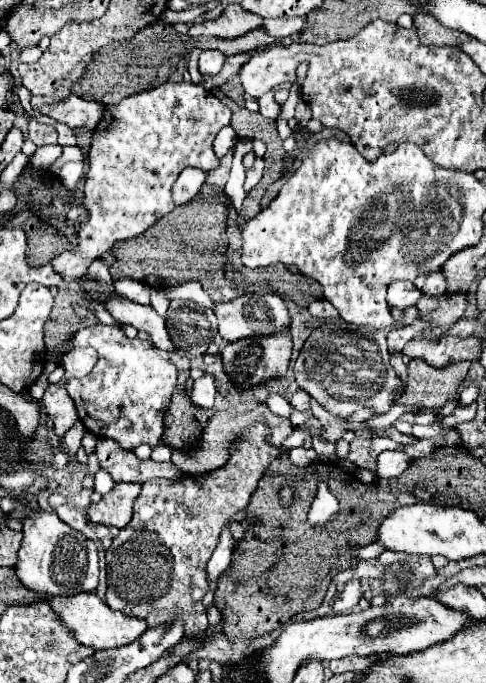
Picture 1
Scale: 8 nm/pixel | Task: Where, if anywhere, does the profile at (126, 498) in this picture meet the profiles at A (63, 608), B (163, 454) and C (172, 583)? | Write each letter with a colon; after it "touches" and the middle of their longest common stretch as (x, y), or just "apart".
A: apart
B: apart
C: touches (132, 509)

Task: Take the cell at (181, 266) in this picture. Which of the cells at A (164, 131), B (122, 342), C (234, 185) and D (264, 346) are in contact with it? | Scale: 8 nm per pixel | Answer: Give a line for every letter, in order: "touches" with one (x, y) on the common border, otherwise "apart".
A: touches (156, 222)
B: apart
C: touches (227, 198)
D: apart

